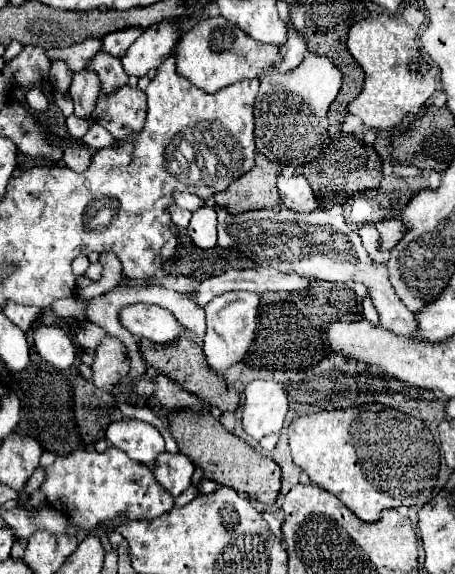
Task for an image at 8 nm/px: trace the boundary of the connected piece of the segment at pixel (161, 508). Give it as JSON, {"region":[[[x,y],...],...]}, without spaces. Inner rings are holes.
{"region":[[[108,446],[106,452],[76,450],[74,454],[56,458],[56,462],[46,468],[42,492],[56,510],[64,510],[64,514],[84,530],[92,530],[102,518],[154,520],[174,506],[172,494],[156,482],[154,472],[114,446]]]}

